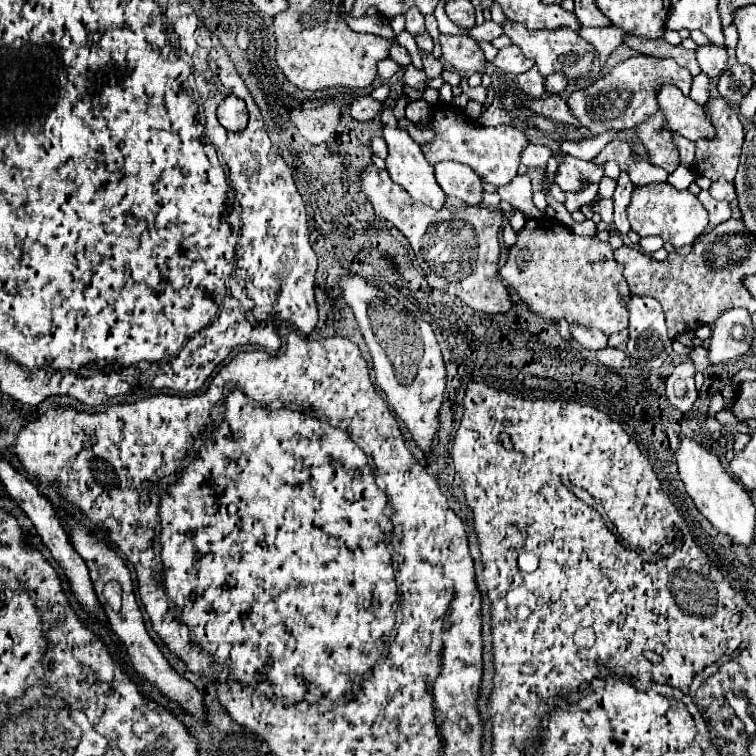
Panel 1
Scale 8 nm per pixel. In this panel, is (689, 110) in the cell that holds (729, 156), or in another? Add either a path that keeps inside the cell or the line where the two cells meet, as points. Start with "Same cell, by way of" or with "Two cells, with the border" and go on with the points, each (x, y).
Two cells, with the border (696, 142), (702, 138), (714, 137), (713, 126), (711, 125), (711, 122), (707, 119), (707, 117), (705, 117), (703, 106)

